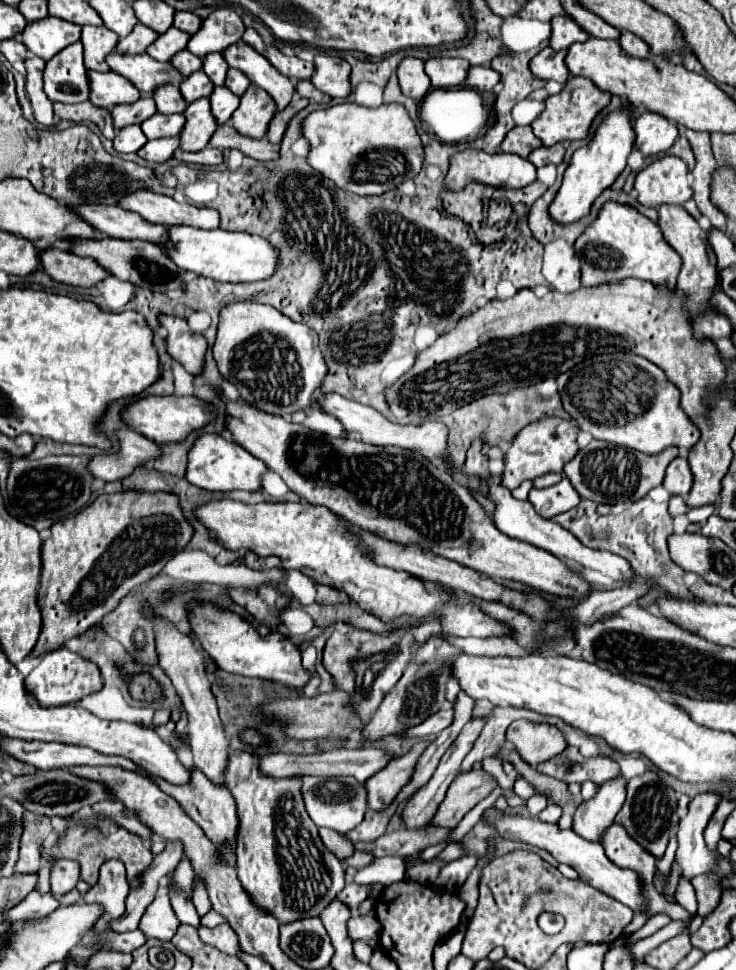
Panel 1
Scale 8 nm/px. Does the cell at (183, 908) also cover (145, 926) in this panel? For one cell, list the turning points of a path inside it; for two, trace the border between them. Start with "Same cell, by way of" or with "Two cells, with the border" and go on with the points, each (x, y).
Two cells, with the border (169, 891), (168, 894), (171, 900), (172, 908), (175, 910), (175, 913), (177, 914), (177, 917), (179, 918), (179, 921), (182, 924)

